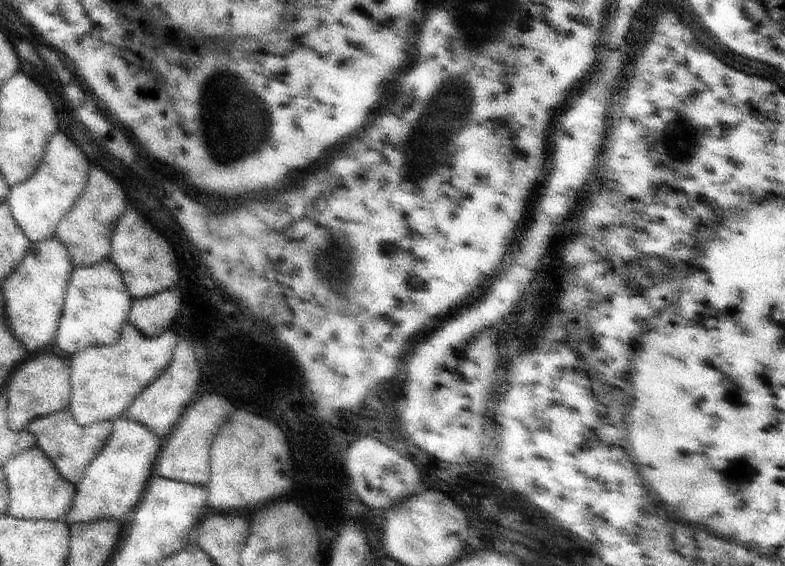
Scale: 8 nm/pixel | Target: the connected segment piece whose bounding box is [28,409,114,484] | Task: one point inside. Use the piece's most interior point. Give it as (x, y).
(72, 447)

